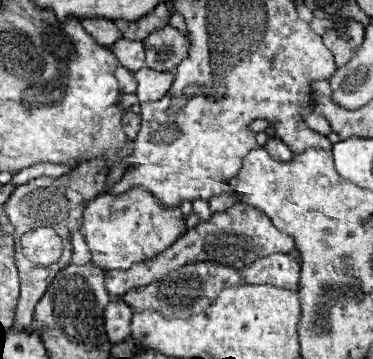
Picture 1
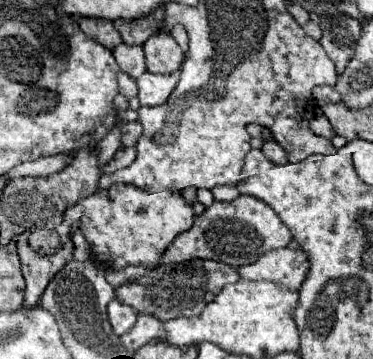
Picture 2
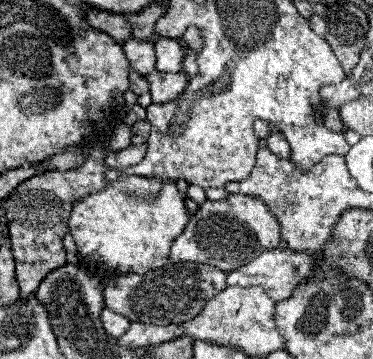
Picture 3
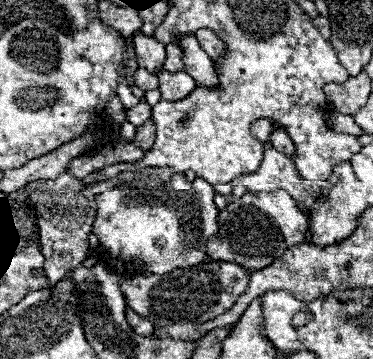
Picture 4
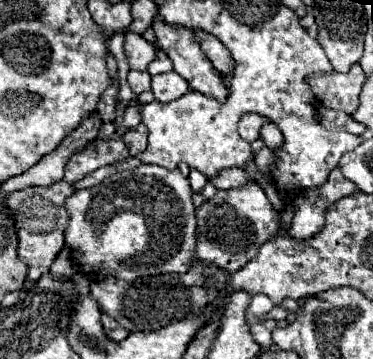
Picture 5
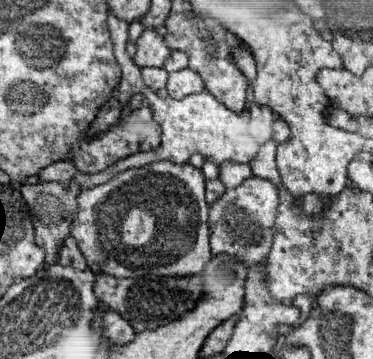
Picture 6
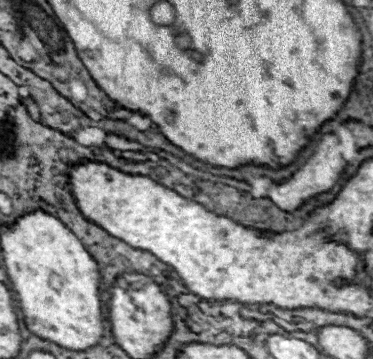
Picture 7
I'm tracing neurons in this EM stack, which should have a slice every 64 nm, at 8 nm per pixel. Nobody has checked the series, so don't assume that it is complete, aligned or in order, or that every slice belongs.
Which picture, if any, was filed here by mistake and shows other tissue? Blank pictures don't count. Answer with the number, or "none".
7

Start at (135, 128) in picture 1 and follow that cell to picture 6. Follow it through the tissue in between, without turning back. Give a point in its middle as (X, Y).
(150, 135)

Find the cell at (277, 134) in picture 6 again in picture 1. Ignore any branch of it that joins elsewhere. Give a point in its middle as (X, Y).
(279, 150)

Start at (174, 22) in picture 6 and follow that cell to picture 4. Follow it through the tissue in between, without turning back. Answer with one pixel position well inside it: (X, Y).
(199, 64)

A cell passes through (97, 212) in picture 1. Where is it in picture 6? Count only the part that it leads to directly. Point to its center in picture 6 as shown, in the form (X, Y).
(153, 221)

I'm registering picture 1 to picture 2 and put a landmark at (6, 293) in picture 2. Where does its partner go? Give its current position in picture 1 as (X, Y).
(5, 299)

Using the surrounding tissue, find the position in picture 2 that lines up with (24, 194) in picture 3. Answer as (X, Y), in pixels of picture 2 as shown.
(15, 197)

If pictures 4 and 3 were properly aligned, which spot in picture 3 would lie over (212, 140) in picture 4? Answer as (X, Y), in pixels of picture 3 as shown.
(205, 140)

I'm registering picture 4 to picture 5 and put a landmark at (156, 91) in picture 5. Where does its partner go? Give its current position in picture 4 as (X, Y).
(164, 90)

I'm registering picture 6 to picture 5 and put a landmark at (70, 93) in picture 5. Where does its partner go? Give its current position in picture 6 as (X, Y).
(85, 88)

